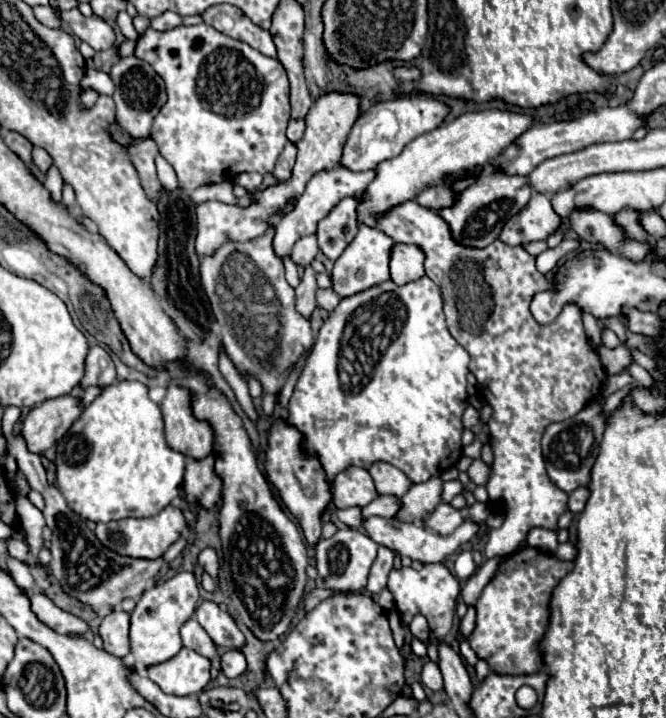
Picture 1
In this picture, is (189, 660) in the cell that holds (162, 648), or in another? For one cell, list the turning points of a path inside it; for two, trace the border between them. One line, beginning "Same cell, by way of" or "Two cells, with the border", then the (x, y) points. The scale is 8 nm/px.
Two cells, with the border (145, 675), (146, 670), (151, 665), (164, 663), (171, 659), (171, 657), (175, 657), (184, 646)

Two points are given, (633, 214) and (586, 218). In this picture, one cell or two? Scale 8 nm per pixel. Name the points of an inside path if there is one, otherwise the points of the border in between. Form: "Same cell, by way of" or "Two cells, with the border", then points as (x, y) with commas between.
Two cells, with the border (612, 216), (614, 224), (618, 225), (618, 228), (621, 228), (622, 232), (625, 232), (625, 235), (630, 240), (640, 242), (651, 241)

